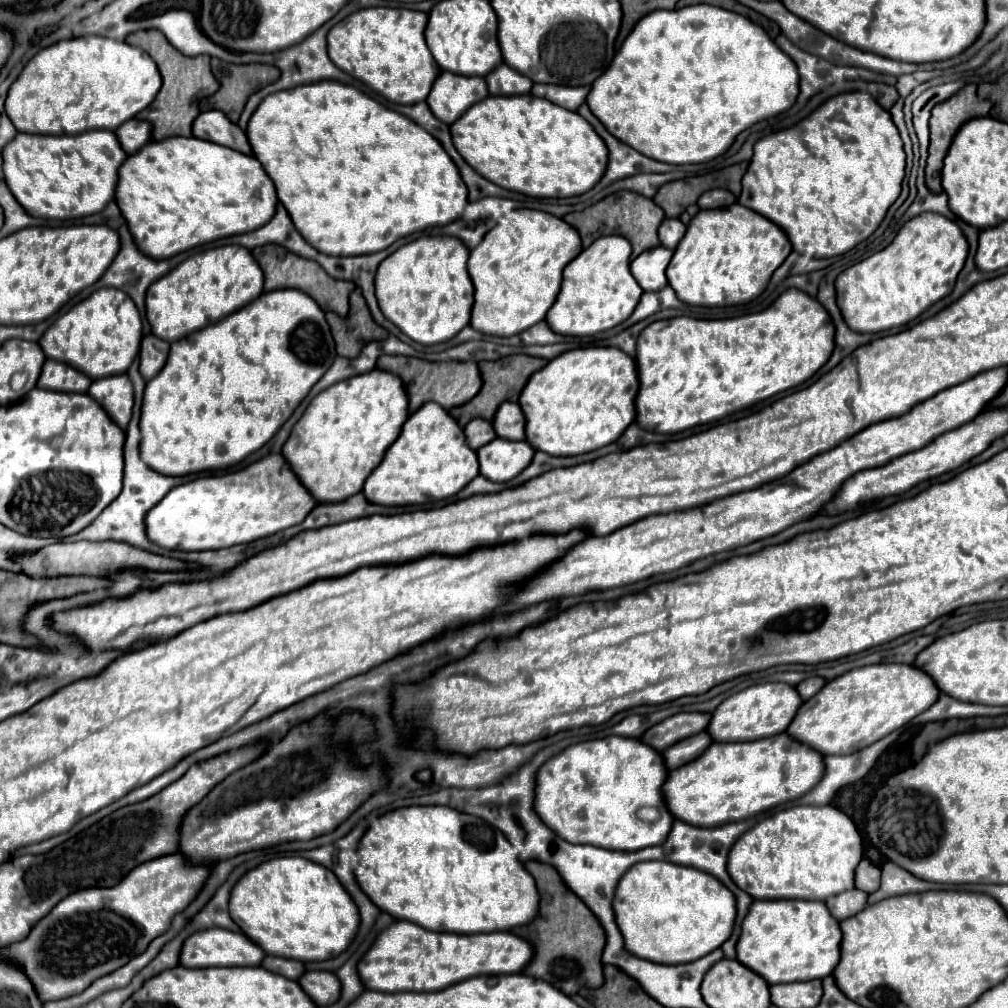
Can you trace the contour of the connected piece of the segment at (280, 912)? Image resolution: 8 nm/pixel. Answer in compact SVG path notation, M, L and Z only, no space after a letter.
M277 857L247 871L231 889L229 913L231 919L241 927L241 931L267 955L289 957L303 963L325 961L343 953L353 941L359 927L357 907L337 883L337 877L333 877L333 873L329 873L329 869L325 869L323 865L317 865L303 857Z

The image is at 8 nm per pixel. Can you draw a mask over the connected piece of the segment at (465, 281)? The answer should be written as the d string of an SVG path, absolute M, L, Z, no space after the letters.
M421 237L389 255L377 269L375 293L385 317L421 345L453 339L471 319L473 283L467 273L469 249L457 237Z

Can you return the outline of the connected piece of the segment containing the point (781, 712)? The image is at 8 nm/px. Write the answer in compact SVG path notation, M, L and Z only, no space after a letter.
M761 683L753 685L745 691L739 691L731 697L727 697L713 713L711 721L707 725L707 733L715 743L737 743L737 741L755 741L765 739L771 735L779 735L787 729L791 719L795 717L795 709L801 705L797 701L797 693L793 693L795 687L787 683Z

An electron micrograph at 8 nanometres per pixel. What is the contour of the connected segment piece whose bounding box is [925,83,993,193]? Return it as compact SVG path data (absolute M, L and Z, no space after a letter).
M965 85L963 89L959 89L953 97L945 99L941 105L935 105L933 107L933 113L931 113L931 145L929 145L929 159L927 159L927 167L925 167L925 175L927 175L927 187L933 191L933 193L941 193L941 169L943 169L943 159L945 159L945 153L951 145L951 139L953 135L959 131L959 127L973 119L973 117L981 117L981 115L987 115L989 109L991 109L993 101L991 99L981 99L977 95L977 85Z

